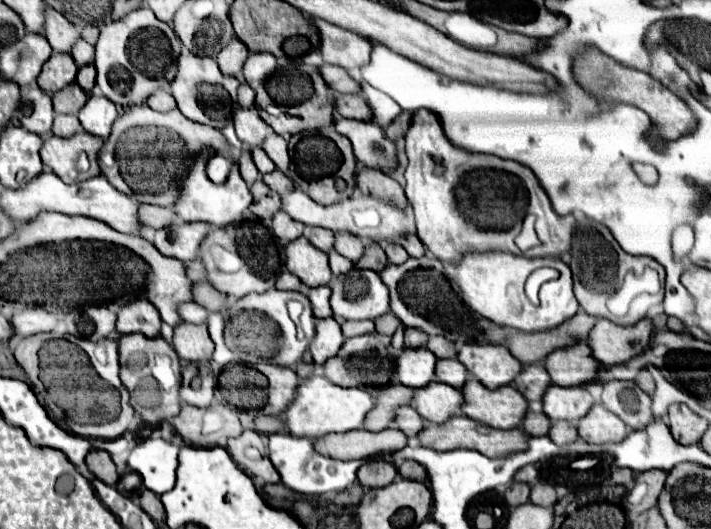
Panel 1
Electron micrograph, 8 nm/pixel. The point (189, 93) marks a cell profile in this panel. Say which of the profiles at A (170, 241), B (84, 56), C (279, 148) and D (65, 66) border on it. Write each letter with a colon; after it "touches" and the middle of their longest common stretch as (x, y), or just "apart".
A: apart
B: apart
C: apart
D: apart

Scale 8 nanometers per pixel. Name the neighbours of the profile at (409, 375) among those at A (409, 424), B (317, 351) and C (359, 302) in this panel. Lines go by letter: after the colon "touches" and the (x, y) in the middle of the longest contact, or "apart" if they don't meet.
A: apart
B: apart
C: apart

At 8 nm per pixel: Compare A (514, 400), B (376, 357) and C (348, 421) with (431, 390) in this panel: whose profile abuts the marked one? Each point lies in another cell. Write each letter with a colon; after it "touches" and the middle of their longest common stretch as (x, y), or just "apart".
A: touches (464, 401)
B: apart
C: apart

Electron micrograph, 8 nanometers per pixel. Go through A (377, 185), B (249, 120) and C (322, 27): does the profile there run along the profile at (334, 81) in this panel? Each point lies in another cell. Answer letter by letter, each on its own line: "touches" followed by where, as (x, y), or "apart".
A: apart
B: apart
C: touches (336, 65)

